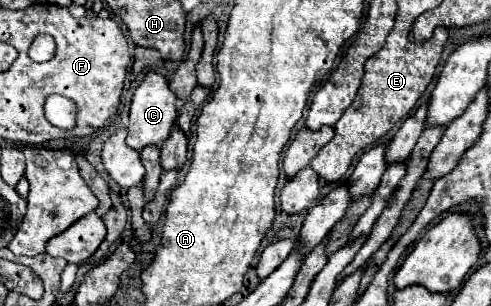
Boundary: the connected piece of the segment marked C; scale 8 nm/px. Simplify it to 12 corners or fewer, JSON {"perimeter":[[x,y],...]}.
{"perimeter":[[147,72],[129,108],[127,144],[161,146],[177,120],[177,96]]}

